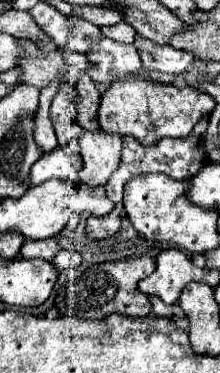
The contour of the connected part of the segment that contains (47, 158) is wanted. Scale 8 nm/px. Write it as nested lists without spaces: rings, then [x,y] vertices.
[[[57,146],[53,152],[43,154],[41,160],[31,168],[29,182],[31,186],[43,184],[51,178],[63,180],[65,184],[79,184],[79,170],[83,168],[83,162],[79,156],[71,154],[69,150]]]

